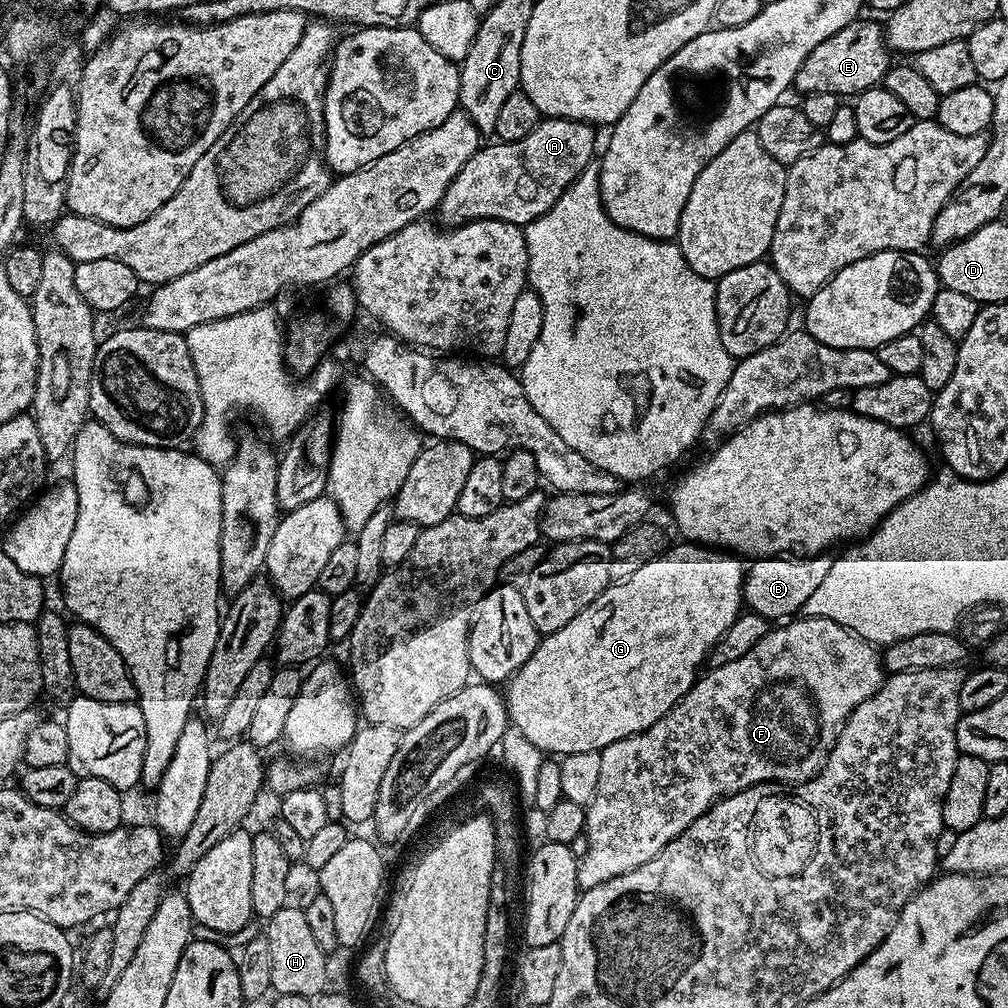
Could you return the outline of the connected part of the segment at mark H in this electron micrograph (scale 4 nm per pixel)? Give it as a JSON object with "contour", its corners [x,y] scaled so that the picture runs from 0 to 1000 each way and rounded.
{"contour":[[[283,899],[280,903],[276,903],[276,907],[272,907],[264,915],[264,921],[266,921],[264,928],[268,935],[270,984],[280,988],[296,986],[313,990],[326,979],[326,949],[312,932],[308,918],[304,915],[301,900],[290,900]]]}

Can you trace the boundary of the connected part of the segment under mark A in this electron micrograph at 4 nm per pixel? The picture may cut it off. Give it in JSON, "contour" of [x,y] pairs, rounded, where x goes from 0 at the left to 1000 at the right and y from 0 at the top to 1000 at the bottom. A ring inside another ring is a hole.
{"contour":[[[543,116],[537,118],[536,123],[514,141],[491,140],[486,144],[479,144],[454,171],[443,186],[442,192],[437,197],[433,207],[433,213],[438,218],[436,221],[445,226],[456,225],[467,219],[494,218],[523,225],[524,221],[548,207],[573,173],[588,162],[587,155],[591,147],[589,131],[590,126],[578,119]]]}

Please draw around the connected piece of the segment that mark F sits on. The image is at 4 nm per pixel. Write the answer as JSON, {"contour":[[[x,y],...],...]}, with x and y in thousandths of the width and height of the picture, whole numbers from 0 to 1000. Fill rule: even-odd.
{"contour":[[[811,611],[783,614],[763,625],[760,633],[756,633],[756,637],[748,641],[748,645],[736,649],[736,653],[728,657],[720,657],[720,661],[703,662],[691,674],[690,680],[662,708],[653,712],[649,720],[595,743],[597,765],[593,771],[593,784],[591,791],[586,798],[582,799],[579,807],[579,827],[583,829],[584,839],[580,849],[575,851],[571,858],[573,879],[576,883],[588,881],[597,875],[605,875],[605,871],[613,871],[625,863],[633,863],[633,859],[645,855],[645,851],[649,851],[662,837],[669,835],[673,827],[677,827],[688,814],[696,812],[696,808],[700,808],[700,804],[708,801],[710,795],[718,790],[726,790],[729,786],[735,786],[749,778],[768,777],[775,780],[781,780],[781,778],[789,780],[806,774],[819,760],[821,749],[825,747],[825,741],[829,738],[835,720],[841,715],[841,709],[852,698],[859,696],[859,692],[863,692],[870,687],[878,674],[879,668],[874,648],[866,640],[844,627],[839,621],[831,621],[831,617],[823,613]]]}

